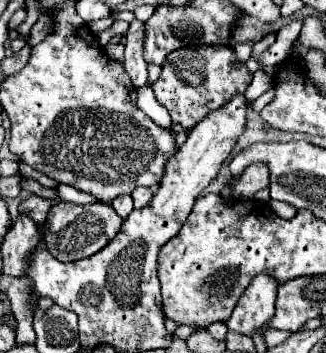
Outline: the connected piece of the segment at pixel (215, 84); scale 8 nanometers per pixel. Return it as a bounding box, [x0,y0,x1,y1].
[151,46,253,130]

